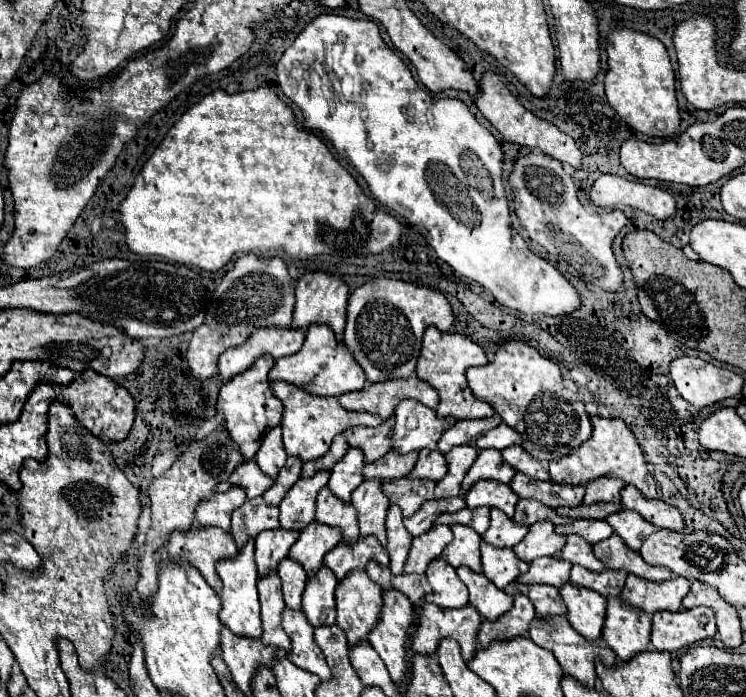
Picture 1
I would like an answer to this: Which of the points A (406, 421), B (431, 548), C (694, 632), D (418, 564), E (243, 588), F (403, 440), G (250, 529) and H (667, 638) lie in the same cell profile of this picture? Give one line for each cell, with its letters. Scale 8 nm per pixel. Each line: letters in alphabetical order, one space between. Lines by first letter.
A F
B D
C H
E
G

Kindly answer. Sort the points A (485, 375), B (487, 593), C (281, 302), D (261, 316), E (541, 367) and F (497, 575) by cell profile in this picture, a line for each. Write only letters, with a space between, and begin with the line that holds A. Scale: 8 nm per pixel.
A E
B
C D
F

